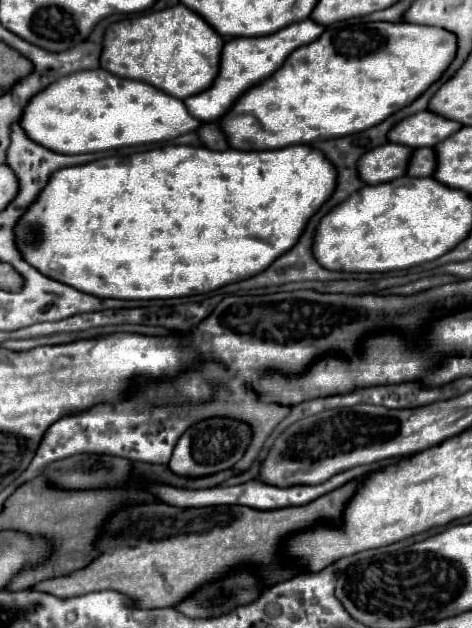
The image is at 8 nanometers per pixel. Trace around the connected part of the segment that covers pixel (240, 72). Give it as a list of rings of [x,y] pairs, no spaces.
[[[304,19],[300,23],[292,23],[284,29],[280,29],[278,33],[266,35],[266,37],[250,37],[250,39],[230,39],[224,45],[222,51],[222,61],[220,61],[220,73],[216,77],[216,81],[212,83],[212,87],[208,91],[202,91],[198,95],[192,95],[184,101],[184,105],[188,107],[188,113],[204,123],[210,121],[218,121],[220,117],[224,117],[232,105],[254,85],[262,83],[264,79],[268,79],[268,75],[272,75],[272,71],[280,69],[280,63],[284,63],[284,59],[296,51],[296,47],[302,47],[304,43],[312,43],[312,39],[318,39],[324,33],[324,27],[320,27],[320,23],[312,21],[312,19]]]

